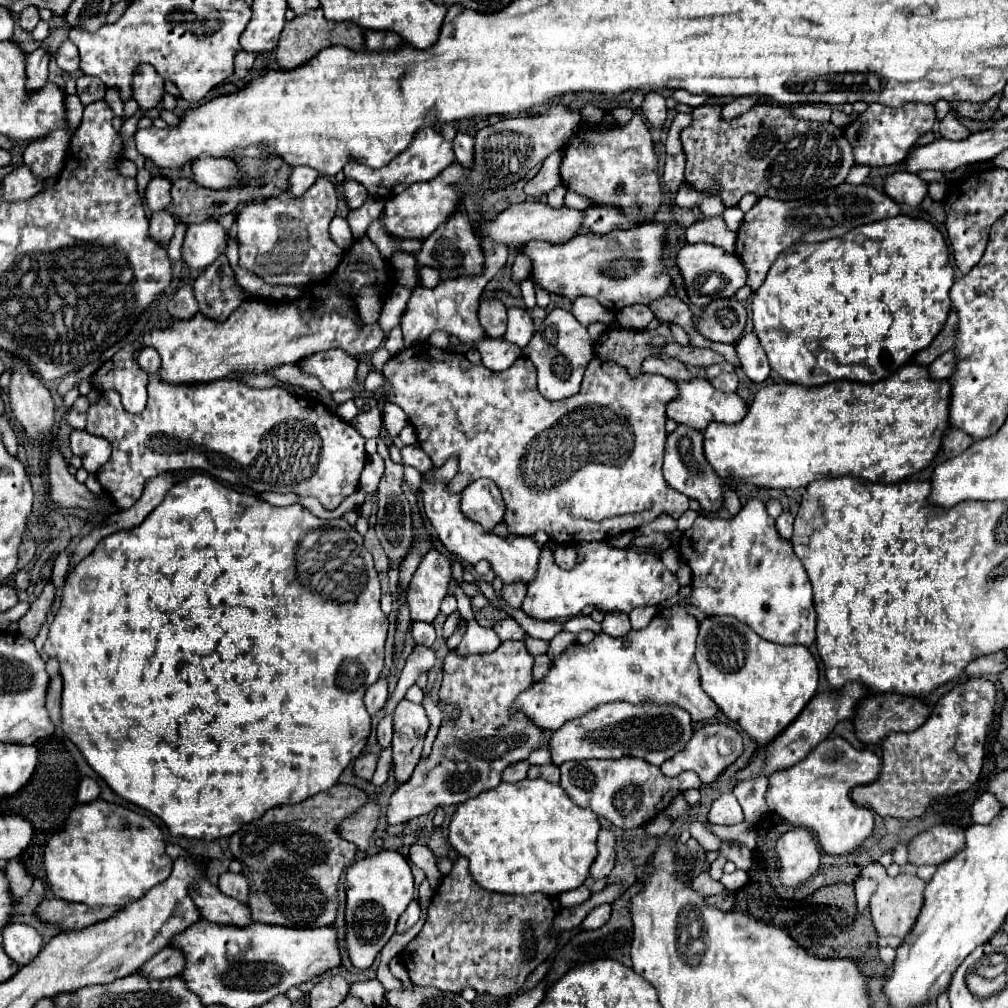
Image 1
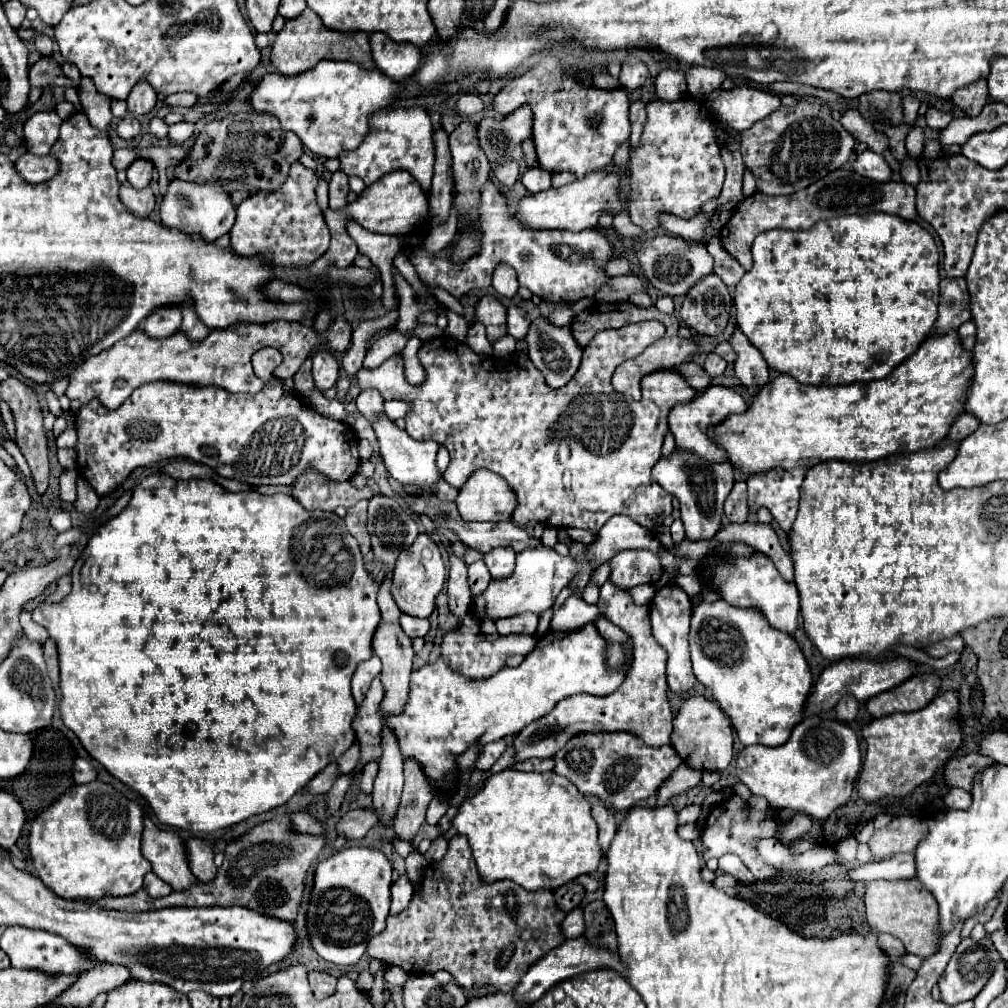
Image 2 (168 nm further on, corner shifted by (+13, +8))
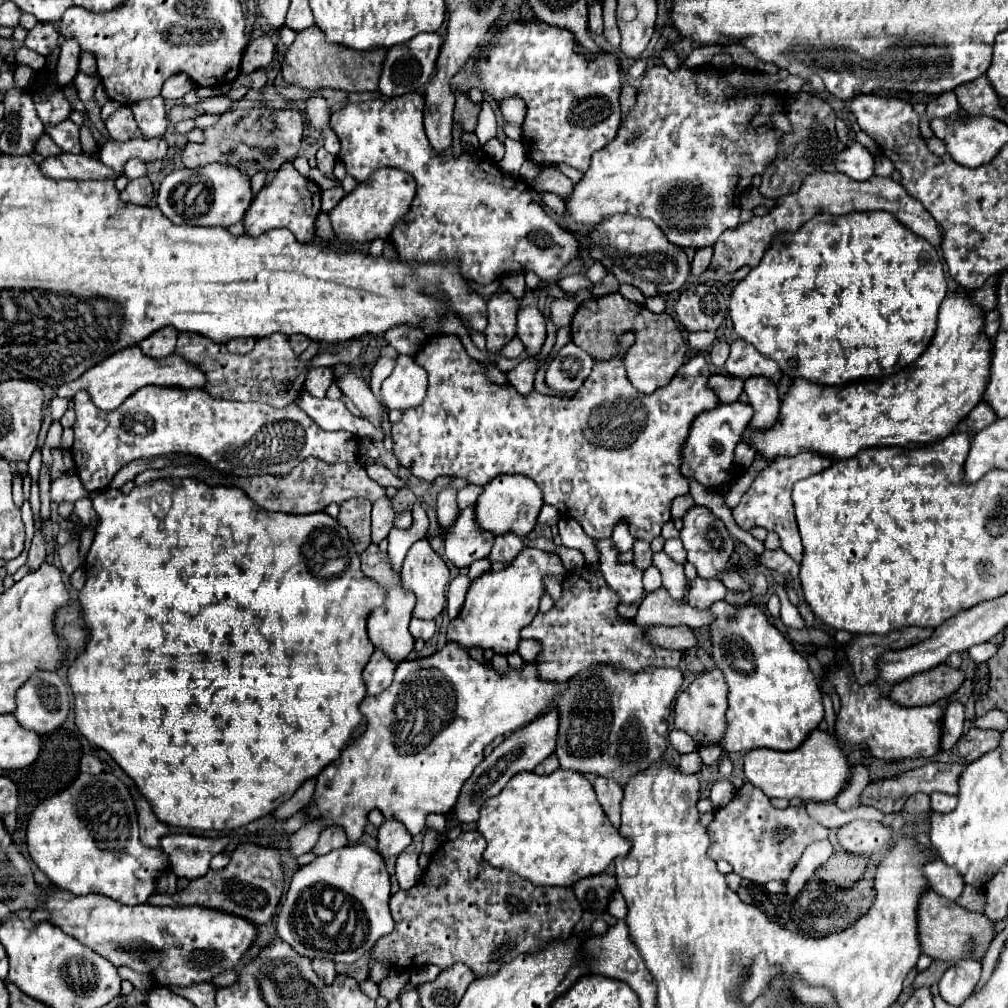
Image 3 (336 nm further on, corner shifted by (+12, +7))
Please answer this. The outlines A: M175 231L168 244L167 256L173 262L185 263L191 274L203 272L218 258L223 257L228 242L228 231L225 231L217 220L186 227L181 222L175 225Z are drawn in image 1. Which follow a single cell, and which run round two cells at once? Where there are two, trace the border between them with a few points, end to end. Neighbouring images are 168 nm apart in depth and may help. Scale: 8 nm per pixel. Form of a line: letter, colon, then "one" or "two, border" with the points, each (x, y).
A: two, border (186, 227), (180, 247), (180, 257), (182, 259)

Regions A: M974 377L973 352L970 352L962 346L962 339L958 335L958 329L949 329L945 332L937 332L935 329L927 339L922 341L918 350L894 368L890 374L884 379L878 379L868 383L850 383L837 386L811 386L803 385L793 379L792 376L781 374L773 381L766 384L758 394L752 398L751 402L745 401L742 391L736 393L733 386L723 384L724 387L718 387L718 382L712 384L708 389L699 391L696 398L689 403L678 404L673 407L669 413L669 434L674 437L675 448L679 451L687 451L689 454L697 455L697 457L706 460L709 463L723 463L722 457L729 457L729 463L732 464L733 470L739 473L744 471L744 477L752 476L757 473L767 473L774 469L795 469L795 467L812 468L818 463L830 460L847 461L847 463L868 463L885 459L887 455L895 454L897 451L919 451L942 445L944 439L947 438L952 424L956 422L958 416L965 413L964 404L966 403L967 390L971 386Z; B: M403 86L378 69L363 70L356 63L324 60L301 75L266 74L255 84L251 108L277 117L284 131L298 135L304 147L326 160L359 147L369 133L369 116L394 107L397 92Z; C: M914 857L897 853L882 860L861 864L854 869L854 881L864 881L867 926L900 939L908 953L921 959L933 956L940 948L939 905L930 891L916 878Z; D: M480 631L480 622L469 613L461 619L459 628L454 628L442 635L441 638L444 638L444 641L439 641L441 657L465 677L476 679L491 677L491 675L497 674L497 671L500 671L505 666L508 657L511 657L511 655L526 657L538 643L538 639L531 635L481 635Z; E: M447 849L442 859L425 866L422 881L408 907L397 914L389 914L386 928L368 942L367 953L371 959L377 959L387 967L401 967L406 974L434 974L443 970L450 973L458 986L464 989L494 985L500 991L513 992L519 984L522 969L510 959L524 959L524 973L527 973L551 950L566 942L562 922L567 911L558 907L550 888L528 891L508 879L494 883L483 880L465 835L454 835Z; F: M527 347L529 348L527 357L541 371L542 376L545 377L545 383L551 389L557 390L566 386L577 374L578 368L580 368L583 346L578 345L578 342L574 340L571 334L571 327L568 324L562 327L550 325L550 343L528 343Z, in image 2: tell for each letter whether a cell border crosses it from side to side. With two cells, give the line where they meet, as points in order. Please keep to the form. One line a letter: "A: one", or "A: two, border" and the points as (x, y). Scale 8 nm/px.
A: two, border (749, 403), (744, 412), (729, 415), (707, 432), (707, 435), (728, 456)
B: one
C: two, border (915, 877), (893, 880), (879, 878), (868, 881), (865, 884)
D: one
E: one
F: one

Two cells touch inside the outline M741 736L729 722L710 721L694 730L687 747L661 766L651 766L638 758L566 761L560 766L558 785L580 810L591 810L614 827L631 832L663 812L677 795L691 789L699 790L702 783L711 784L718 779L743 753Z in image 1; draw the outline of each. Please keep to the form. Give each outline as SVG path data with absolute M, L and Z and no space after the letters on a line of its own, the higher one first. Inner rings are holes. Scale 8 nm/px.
M710 721L704 727L694 730L687 747L660 766L667 778L677 777L683 772L691 771L698 775L702 783L711 784L718 776L732 765L744 751L742 735L729 722Z
M638 758L566 761L560 766L558 783L580 810L591 810L596 817L605 817L614 827L624 832L645 826L663 812L677 795L691 789L699 790L701 784L694 772L687 771L677 777L667 778L660 766L651 766Z

